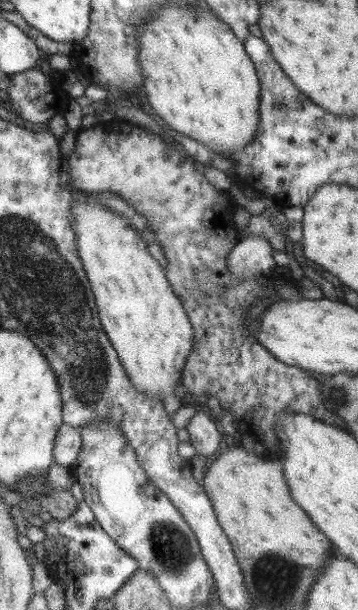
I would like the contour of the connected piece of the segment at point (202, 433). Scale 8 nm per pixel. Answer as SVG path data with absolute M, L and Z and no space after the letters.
M195 406L195 412L185 429L189 433L189 441L195 448L195 454L209 458L217 452L221 434L215 429L213 418L206 409Z

